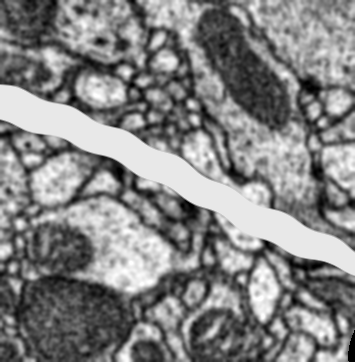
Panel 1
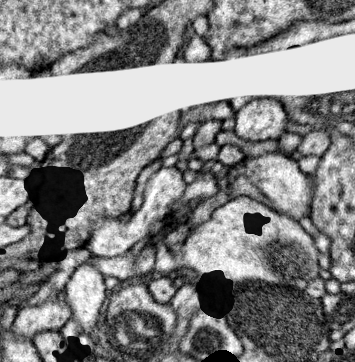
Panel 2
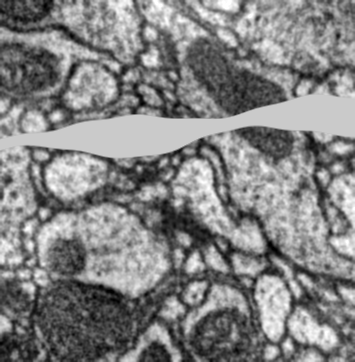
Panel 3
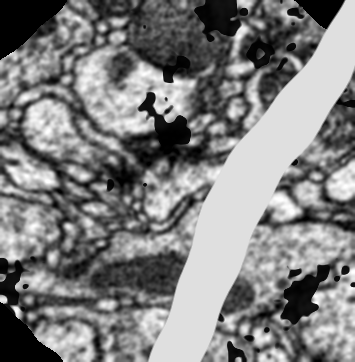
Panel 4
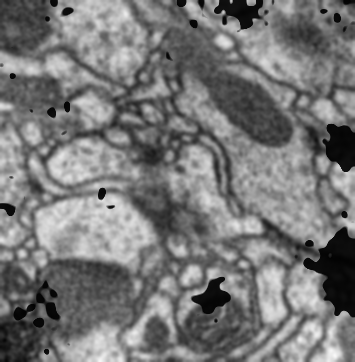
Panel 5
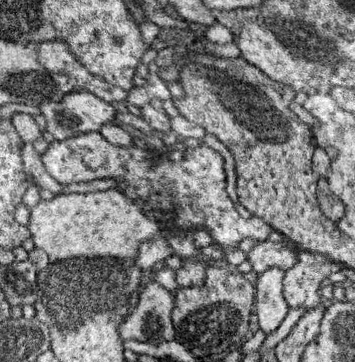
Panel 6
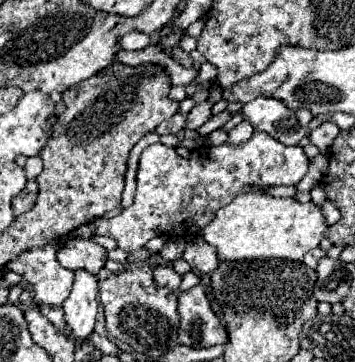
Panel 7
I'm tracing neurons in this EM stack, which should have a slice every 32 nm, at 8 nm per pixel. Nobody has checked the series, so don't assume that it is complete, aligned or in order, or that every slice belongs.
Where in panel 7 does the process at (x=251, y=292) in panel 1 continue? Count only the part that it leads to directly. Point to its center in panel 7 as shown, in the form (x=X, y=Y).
(x=80, y=312)

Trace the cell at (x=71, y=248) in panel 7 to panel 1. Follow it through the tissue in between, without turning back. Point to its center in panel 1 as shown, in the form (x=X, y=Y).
(x=230, y=262)

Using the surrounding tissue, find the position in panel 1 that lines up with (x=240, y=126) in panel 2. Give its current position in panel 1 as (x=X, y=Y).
(x=122, y=97)

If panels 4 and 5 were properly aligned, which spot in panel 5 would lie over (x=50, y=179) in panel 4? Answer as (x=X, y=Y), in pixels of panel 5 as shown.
(x=110, y=114)

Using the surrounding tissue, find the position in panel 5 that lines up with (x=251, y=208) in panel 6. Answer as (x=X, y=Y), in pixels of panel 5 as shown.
(x=245, y=206)

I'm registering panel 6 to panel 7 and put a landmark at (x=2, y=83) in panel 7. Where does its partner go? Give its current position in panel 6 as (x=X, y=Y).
(x=350, y=83)

